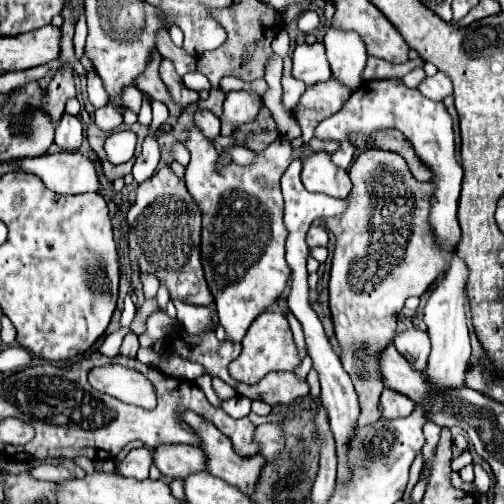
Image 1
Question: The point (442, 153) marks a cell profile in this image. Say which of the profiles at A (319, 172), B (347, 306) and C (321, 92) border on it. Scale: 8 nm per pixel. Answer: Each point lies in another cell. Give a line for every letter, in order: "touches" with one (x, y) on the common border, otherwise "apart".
A: touches (337, 164)
B: touches (431, 224)
C: touches (332, 115)

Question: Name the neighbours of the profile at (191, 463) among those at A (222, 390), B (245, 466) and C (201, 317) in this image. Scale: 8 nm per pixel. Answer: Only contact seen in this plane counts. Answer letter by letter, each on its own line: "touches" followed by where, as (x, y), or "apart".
A: apart
B: touches (206, 457)
C: apart

